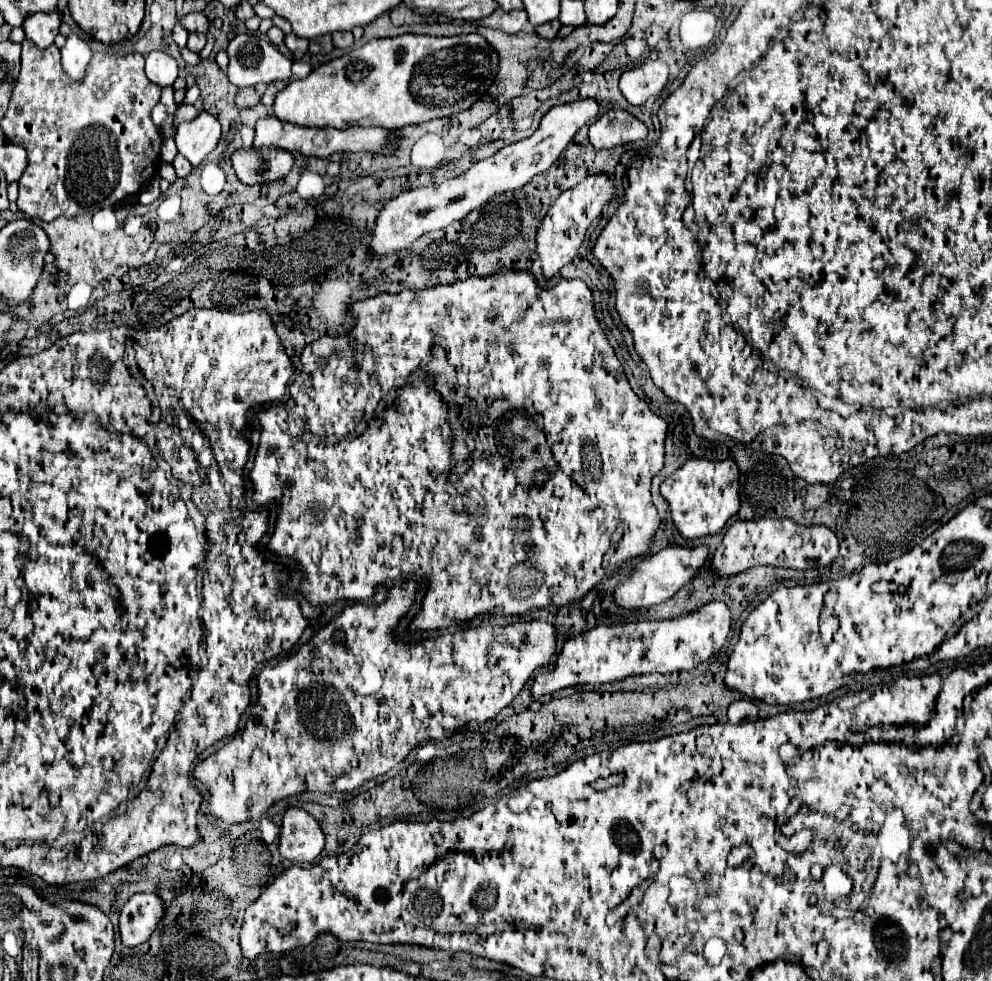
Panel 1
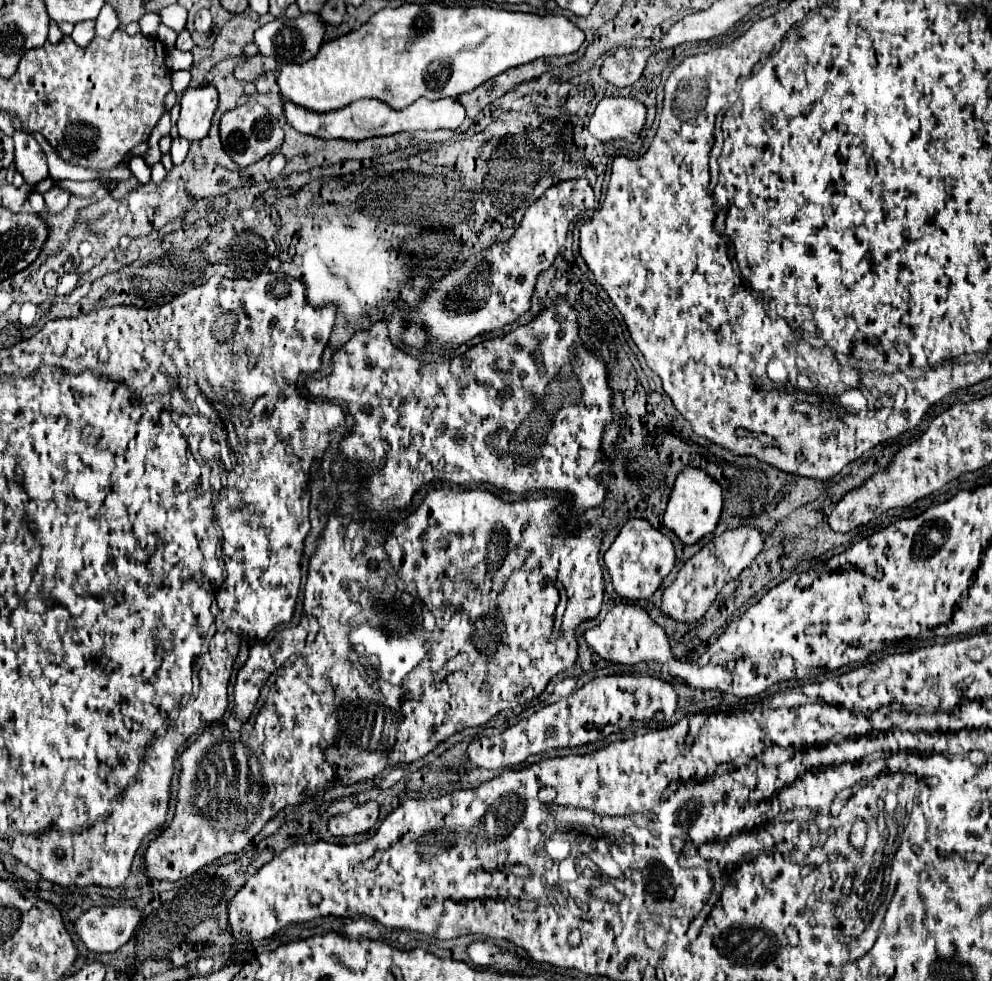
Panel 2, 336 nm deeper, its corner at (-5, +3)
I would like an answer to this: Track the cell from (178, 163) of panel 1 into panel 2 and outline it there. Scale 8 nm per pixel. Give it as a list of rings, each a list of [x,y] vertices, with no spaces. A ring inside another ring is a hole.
[[[176,135],[176,137],[172,139],[170,157],[172,157],[172,163],[174,163],[174,165],[180,165],[180,163],[186,159],[188,147],[190,147],[190,143],[188,143],[184,137],[178,137],[178,135]]]

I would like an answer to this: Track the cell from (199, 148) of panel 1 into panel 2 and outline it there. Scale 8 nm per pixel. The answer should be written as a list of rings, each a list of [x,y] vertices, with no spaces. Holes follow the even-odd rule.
[[[214,85],[202,87],[188,87],[180,99],[180,119],[178,119],[178,133],[188,141],[204,139],[210,131],[210,121],[216,111],[218,91]]]

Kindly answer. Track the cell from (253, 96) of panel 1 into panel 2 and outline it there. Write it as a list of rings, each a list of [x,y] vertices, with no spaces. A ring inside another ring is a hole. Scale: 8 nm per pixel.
[[[254,55],[254,57],[248,57],[244,63],[240,63],[236,69],[234,69],[234,75],[236,79],[248,83],[248,81],[256,81],[256,77],[264,73],[264,57],[262,55]]]

